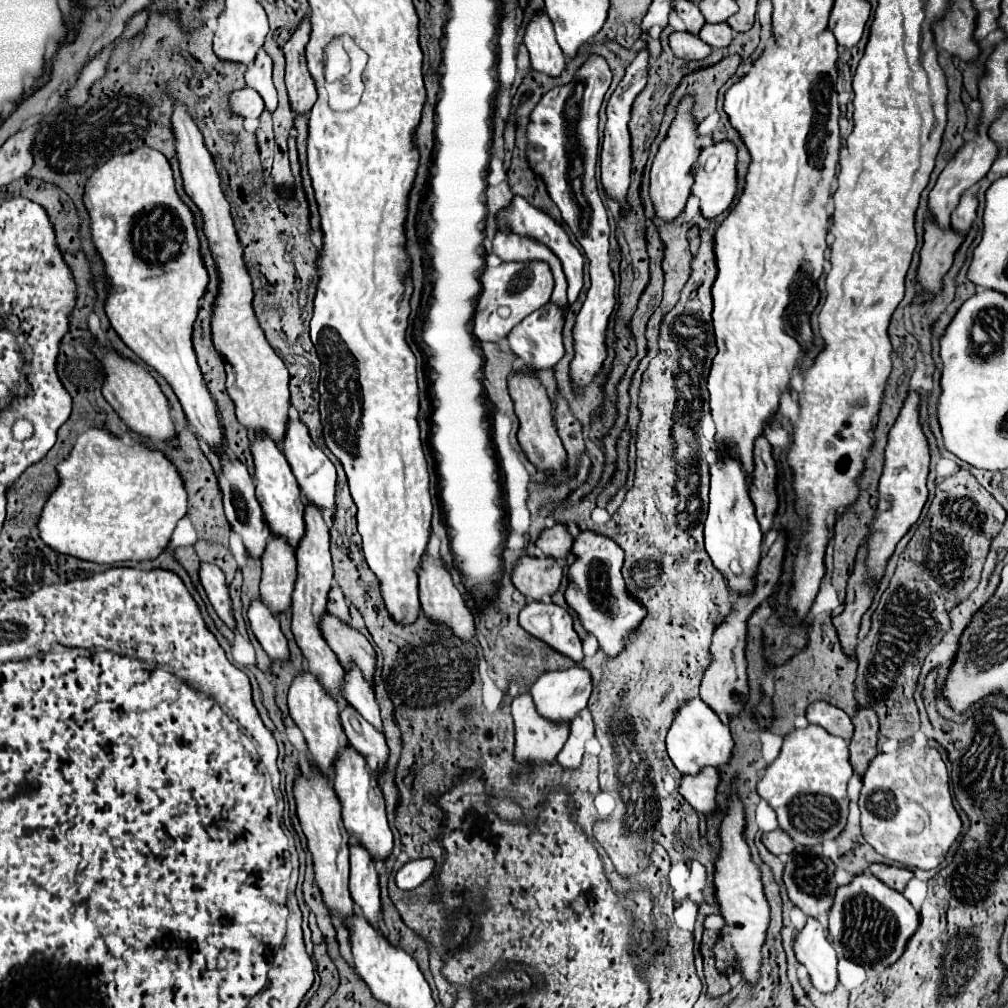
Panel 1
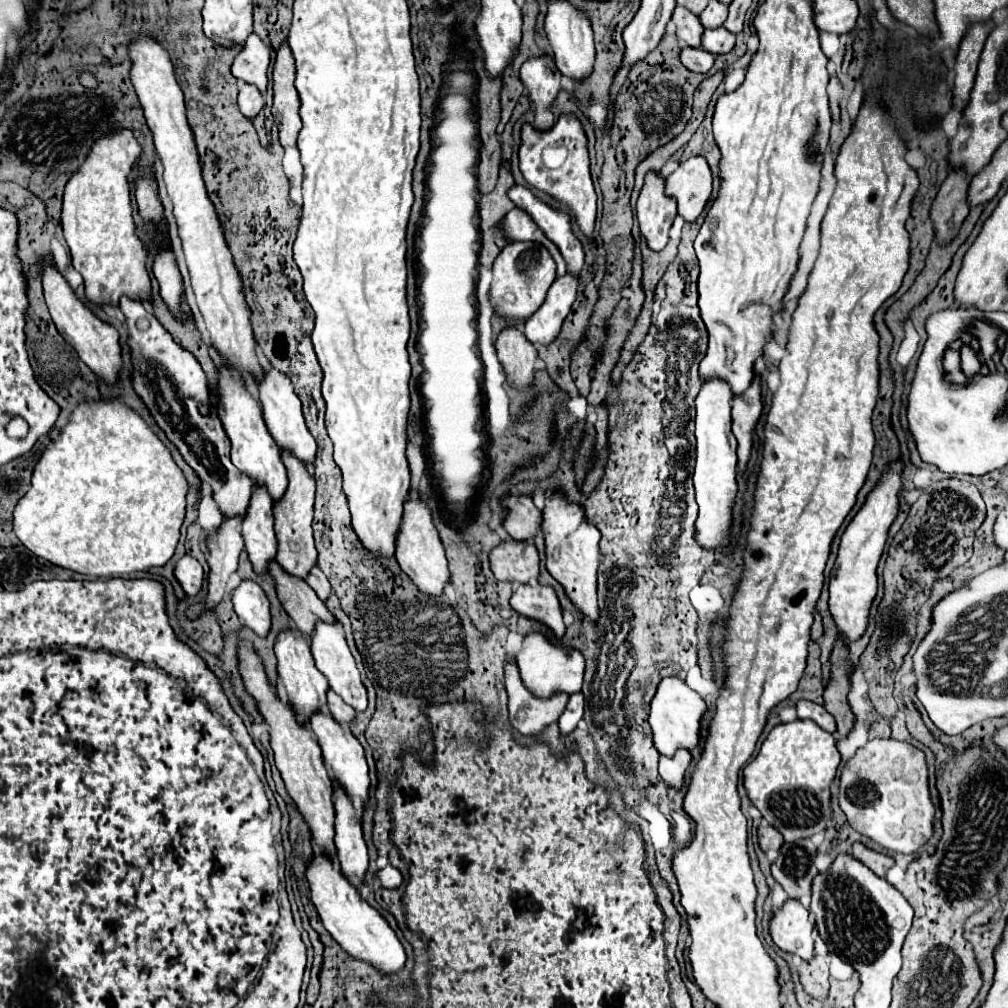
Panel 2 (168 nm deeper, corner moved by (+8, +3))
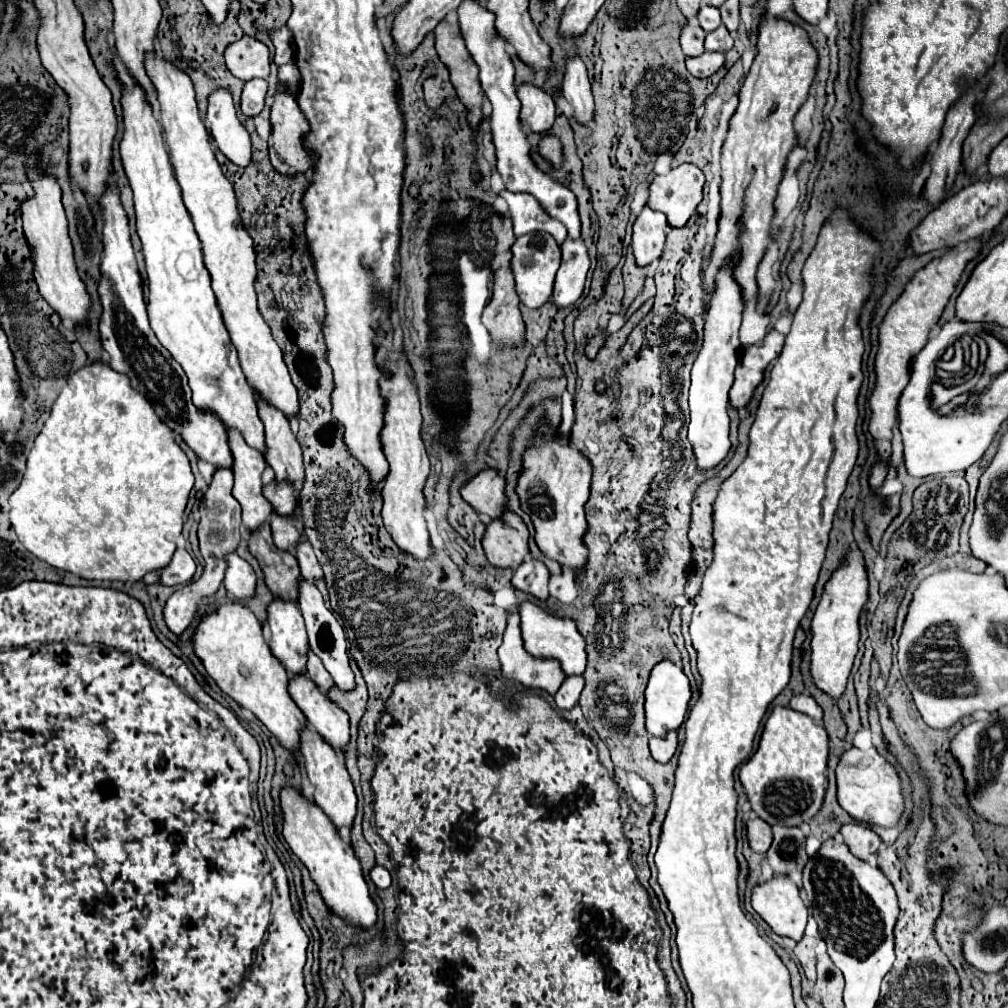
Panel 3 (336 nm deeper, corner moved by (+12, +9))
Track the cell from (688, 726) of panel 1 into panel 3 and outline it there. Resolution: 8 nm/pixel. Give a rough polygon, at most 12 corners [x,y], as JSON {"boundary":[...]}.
{"boundary":[[670,660],[646,688],[646,730],[678,732],[692,698],[690,680]]}

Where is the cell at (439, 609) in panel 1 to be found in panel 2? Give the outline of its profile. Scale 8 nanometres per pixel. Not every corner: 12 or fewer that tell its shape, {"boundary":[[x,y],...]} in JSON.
{"boundary":[[410,490],[396,560],[420,592],[450,580],[428,504]]}

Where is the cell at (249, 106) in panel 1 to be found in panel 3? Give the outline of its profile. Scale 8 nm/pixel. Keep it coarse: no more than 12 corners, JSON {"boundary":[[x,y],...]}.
{"boundary":[[254,78],[244,84],[240,108],[246,116],[262,112],[268,84]]}

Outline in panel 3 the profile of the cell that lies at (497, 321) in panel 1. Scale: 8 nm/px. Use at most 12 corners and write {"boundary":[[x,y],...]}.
{"boundary":[[546,232],[516,238],[516,294],[528,308],[552,296],[560,248]]}

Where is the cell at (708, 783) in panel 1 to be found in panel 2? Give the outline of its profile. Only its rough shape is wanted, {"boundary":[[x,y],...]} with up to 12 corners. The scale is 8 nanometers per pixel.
{"boundary":[[690,754],[660,756],[660,776],[672,790],[682,786]]}

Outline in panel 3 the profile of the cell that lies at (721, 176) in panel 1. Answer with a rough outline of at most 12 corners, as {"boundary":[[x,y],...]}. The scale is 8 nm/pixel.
{"boundary":[[680,164],[654,176],[648,206],[684,226],[702,200],[704,174]]}

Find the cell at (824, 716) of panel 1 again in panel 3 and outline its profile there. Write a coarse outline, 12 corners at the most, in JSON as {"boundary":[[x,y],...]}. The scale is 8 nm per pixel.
{"boundary":[[798,694],[790,708],[822,724],[822,708],[810,694]]}

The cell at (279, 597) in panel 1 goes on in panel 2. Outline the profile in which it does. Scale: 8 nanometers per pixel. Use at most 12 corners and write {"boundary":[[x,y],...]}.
{"boundary":[[256,486],[242,522],[256,574],[276,554],[272,502]]}

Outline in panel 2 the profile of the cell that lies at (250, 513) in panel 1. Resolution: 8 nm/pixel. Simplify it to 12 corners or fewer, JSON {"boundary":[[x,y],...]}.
{"boundary":[[120,298],[132,388],[152,422],[246,514],[254,480],[230,462],[208,382],[140,300]]}

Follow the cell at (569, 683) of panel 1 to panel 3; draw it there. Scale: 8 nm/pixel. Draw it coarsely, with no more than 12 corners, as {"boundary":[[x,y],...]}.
{"boundary":[[520,604],[524,650],[558,660],[566,676],[586,668],[584,638],[568,618]]}

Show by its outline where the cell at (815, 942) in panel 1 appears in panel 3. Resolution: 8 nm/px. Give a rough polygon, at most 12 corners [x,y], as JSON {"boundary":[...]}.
{"boundary":[[788,876],[752,890],[752,908],[782,938],[802,940],[808,908]]}

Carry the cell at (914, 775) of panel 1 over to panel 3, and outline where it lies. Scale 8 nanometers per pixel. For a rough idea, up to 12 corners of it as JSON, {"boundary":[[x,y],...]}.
{"boundary":[[874,746],[838,762],[838,804],[884,828],[904,814],[896,766]]}

